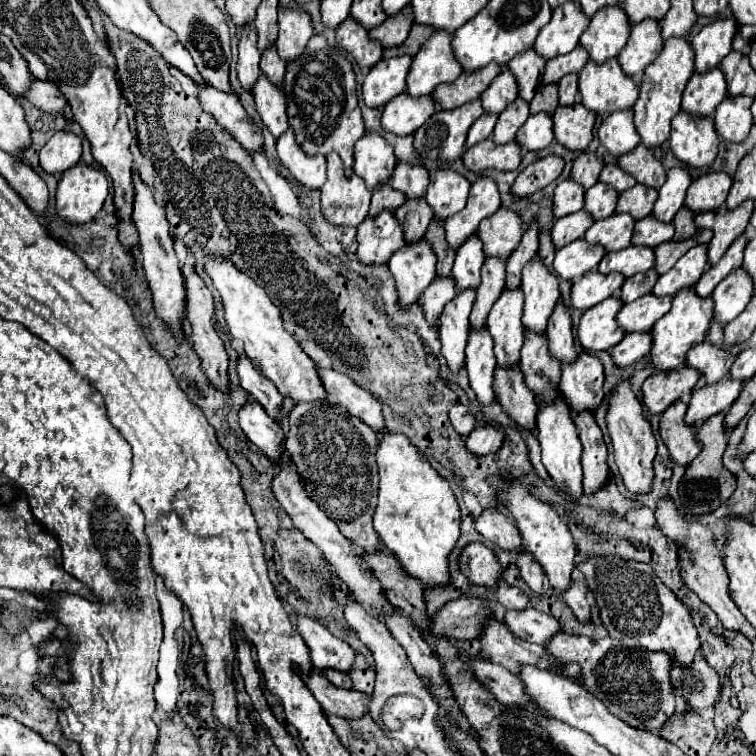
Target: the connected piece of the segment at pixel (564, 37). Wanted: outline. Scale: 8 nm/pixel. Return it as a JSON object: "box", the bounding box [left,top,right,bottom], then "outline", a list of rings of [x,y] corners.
{"box":[536,1,590,59],"outline":[[[578,1],[564,3],[564,7],[556,7],[552,11],[550,23],[544,25],[540,35],[536,37],[536,53],[540,53],[544,59],[570,53],[578,45],[578,39],[586,31],[588,23],[590,19],[588,15],[584,15]]]}

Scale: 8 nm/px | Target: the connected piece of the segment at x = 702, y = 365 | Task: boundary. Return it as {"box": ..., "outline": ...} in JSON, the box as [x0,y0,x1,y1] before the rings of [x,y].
{"box":[686,341,736,383],"outline":[[[702,341],[696,347],[692,347],[692,351],[688,351],[686,365],[700,369],[702,379],[706,383],[714,383],[718,379],[724,379],[724,375],[730,373],[734,359],[736,355],[730,349],[716,347],[708,341]]]}

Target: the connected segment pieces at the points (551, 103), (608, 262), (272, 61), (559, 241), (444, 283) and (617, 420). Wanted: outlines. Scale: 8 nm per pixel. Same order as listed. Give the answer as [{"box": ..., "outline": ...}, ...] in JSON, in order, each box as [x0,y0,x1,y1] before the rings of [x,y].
[{"box":[530,83,558,113],"outline":[[[550,83],[550,85],[540,85],[534,99],[530,101],[530,113],[554,113],[558,107],[558,85]]]},{"box":[598,245,656,277],"outline":[[[630,245],[622,251],[606,253],[604,259],[598,265],[598,271],[600,273],[618,271],[626,277],[632,277],[636,273],[642,273],[642,271],[648,271],[650,267],[654,267],[654,261],[656,261],[656,255],[654,255],[652,247],[634,247],[634,245]]]},{"box":[260,45,286,85],"outline":[[[276,45],[268,47],[262,51],[262,61],[260,61],[260,69],[268,75],[268,79],[272,79],[276,85],[282,85],[284,73],[286,73],[286,61],[278,55]]]},{"box":[552,209,594,249],"outline":[[[584,209],[578,213],[572,213],[572,215],[560,217],[552,229],[552,239],[554,239],[556,249],[580,239],[588,231],[588,227],[592,227],[592,223],[594,223],[592,215],[586,213]]]},{"box":[422,275,456,323],"outline":[[[436,275],[432,283],[422,293],[422,305],[426,311],[426,319],[430,323],[438,323],[440,311],[444,309],[444,303],[448,303],[456,295],[456,283],[452,277],[440,277]]]},{"box":[606,379,656,493],"outline":[[[624,379],[620,381],[610,399],[608,399],[608,411],[606,411],[606,425],[608,425],[608,433],[614,445],[614,455],[616,455],[616,463],[620,469],[620,475],[628,487],[630,493],[646,493],[650,491],[652,485],[652,461],[656,455],[656,437],[652,431],[650,421],[644,417],[642,405],[636,397],[636,393],[630,387],[630,381]]]}]

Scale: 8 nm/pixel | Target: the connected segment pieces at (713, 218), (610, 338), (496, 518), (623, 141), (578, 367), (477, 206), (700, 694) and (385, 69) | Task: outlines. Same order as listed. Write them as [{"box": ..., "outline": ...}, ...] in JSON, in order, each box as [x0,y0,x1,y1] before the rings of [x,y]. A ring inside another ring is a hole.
[{"box":[696,201,754,265],"outline":[[[746,201],[736,209],[712,209],[696,215],[696,225],[698,227],[708,227],[714,231],[714,237],[708,245],[708,259],[710,265],[716,265],[720,257],[726,253],[726,249],[732,245],[732,241],[744,233],[750,215],[754,209],[754,201]]]},{"box":[578,297,624,351],"outline":[[[608,297],[600,305],[584,311],[578,327],[578,339],[586,351],[606,351],[620,343],[624,337],[624,331],[616,323],[616,313],[620,307],[620,297]]]},{"box":[474,507,522,553],"outline":[[[496,507],[484,509],[478,517],[474,517],[474,527],[492,545],[508,549],[512,553],[518,553],[522,549],[520,531],[518,531],[512,515],[508,515],[508,511],[502,511]]]},{"box":[598,109,640,157],"outline":[[[624,109],[608,115],[598,129],[598,137],[614,157],[632,151],[640,143],[640,135],[634,127],[634,111]]]},{"box":[560,353,602,411],"outline":[[[580,353],[572,363],[562,363],[560,391],[574,411],[594,411],[602,399],[602,363],[592,353]]]},{"box":[446,177,500,249],"outline":[[[480,177],[476,183],[470,187],[468,203],[462,211],[450,215],[446,219],[446,241],[450,247],[458,249],[468,235],[476,233],[480,221],[488,215],[492,215],[500,207],[500,191],[494,179],[490,177]]]},{"box":[670,651,722,709],"outline":[[[700,651],[690,665],[680,665],[676,659],[672,661],[670,683],[674,695],[682,697],[692,709],[716,705],[722,691],[718,673],[704,661]]]},{"box":[362,55,412,107],"outline":[[[400,55],[378,61],[364,79],[362,93],[368,107],[386,105],[392,97],[406,89],[406,75],[410,71],[412,57]]]}]

